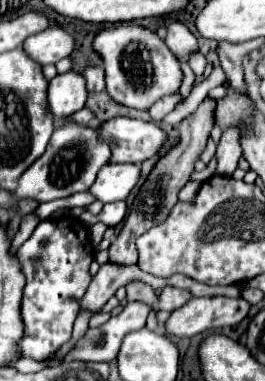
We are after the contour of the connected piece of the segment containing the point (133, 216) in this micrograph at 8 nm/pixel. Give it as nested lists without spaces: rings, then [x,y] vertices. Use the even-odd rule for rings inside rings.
[[[206,97],[198,105],[198,109],[180,123],[180,143],[176,147],[172,147],[156,163],[156,167],[152,169],[152,173],[148,175],[148,179],[140,187],[140,191],[138,191],[138,195],[132,203],[130,215],[124,221],[122,231],[118,233],[116,241],[110,245],[110,259],[108,259],[110,263],[114,263],[114,265],[134,265],[136,263],[136,245],[134,245],[136,239],[140,235],[144,235],[144,231],[148,231],[150,227],[160,223],[160,219],[164,219],[164,215],[168,215],[168,211],[174,207],[174,203],[178,201],[178,191],[188,183],[188,177],[194,171],[194,161],[200,157],[200,153],[206,147],[206,139],[208,139],[208,135],[214,127],[214,109],[216,109],[214,99]]]

